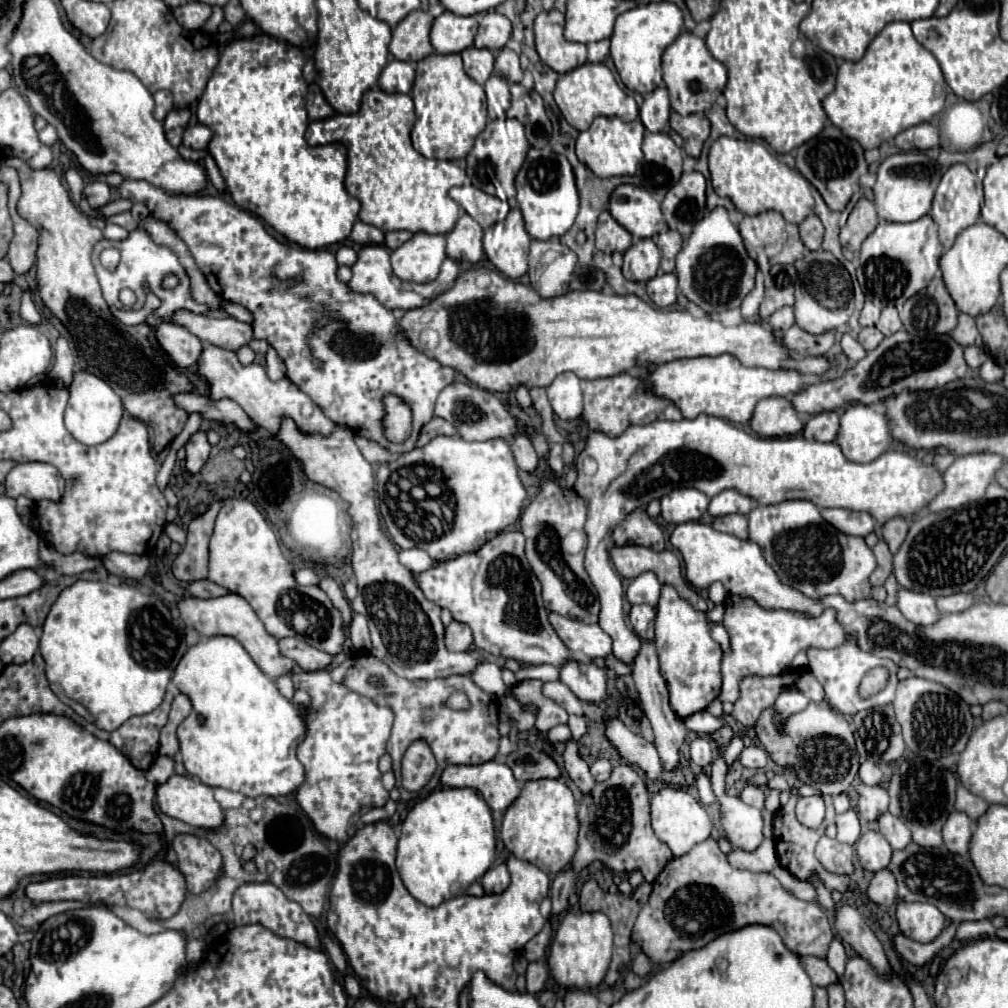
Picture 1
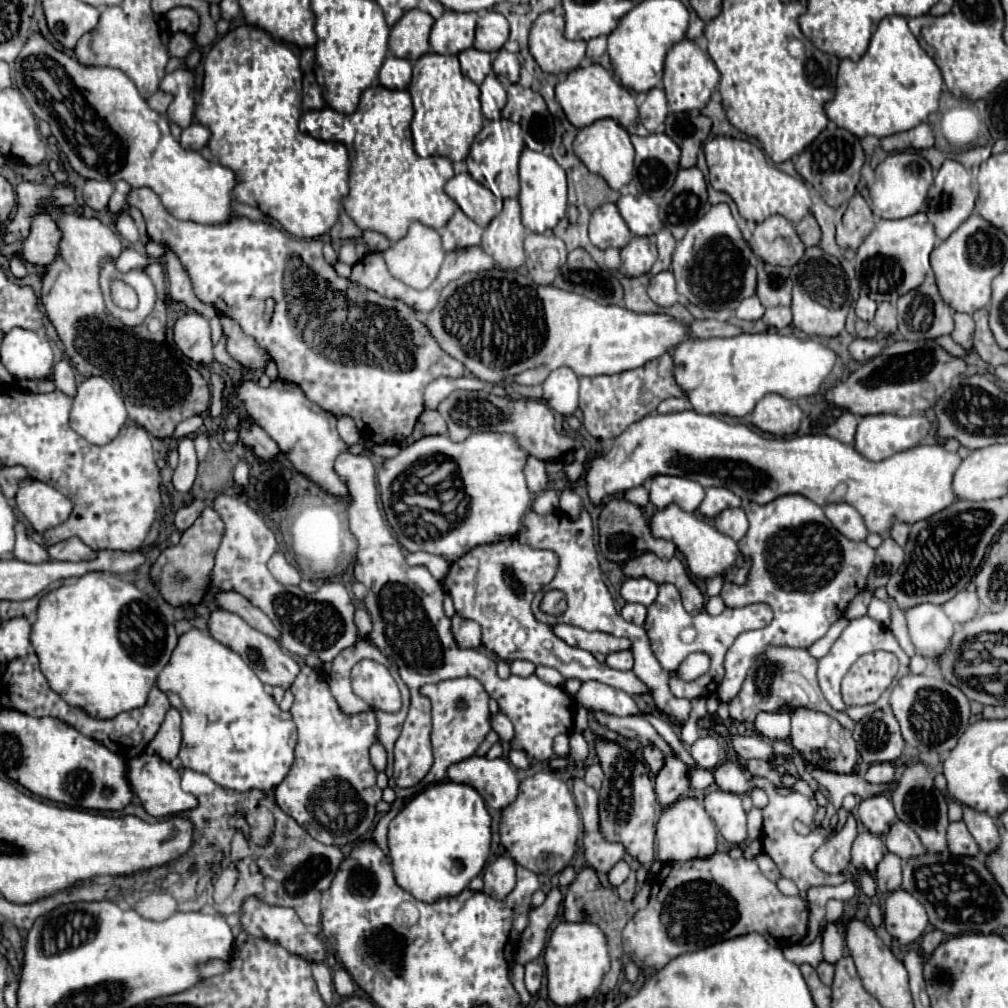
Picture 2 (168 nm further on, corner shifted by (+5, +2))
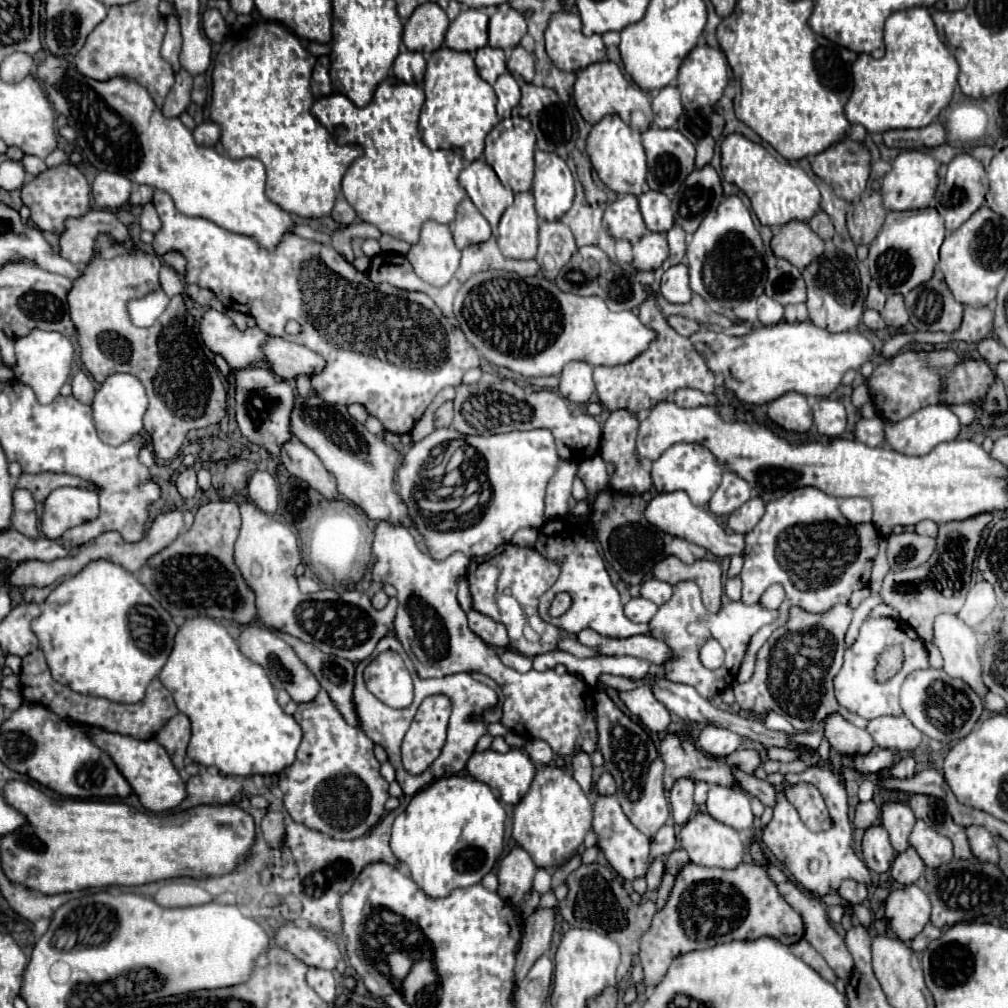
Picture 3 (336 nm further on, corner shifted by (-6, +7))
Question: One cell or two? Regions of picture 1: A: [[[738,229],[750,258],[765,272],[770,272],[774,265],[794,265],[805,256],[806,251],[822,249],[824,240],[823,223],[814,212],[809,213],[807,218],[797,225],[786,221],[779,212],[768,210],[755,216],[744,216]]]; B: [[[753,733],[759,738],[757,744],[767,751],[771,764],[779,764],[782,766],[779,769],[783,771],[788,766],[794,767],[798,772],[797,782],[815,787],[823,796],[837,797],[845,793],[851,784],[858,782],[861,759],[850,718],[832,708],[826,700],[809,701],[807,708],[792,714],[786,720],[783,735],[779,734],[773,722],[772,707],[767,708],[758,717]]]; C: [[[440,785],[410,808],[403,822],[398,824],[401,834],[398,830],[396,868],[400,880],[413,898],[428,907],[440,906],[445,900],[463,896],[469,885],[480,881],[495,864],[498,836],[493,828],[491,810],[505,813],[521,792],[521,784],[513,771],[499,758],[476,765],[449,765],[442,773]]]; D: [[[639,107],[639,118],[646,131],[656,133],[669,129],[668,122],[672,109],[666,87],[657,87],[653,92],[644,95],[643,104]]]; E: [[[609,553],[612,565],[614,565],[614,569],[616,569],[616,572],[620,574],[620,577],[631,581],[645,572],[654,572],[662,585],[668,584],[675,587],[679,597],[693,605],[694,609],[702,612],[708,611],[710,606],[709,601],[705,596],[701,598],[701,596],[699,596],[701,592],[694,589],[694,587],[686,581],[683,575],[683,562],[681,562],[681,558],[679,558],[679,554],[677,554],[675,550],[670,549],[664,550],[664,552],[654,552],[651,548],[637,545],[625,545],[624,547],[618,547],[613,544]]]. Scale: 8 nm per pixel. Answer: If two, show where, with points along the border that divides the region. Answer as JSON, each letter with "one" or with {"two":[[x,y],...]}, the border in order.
{"A":{"two":[[798,225],[800,240],[808,250]]},"B":"one","C":{"two":[[441,786],[472,787],[482,796],[484,802],[491,809]]},"D":"one","E":"one"}

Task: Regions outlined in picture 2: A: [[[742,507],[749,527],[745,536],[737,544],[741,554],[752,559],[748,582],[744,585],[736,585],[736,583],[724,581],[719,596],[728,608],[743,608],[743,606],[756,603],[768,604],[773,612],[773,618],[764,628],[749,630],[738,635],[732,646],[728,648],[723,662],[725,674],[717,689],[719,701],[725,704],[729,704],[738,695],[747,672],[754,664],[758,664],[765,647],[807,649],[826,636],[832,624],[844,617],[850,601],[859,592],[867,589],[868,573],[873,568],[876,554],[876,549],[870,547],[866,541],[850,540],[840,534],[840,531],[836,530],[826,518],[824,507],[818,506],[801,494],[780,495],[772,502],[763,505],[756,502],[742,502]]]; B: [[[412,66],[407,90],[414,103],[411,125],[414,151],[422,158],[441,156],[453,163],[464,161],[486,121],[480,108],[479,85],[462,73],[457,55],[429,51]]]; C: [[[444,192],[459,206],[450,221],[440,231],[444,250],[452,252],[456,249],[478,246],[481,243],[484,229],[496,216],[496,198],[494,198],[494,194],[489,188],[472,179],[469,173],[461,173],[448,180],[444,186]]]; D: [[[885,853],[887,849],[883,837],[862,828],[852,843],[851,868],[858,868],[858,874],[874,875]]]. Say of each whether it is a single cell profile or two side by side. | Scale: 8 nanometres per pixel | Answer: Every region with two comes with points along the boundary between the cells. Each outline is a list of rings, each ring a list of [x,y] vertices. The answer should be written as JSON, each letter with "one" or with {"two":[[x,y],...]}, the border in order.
{"A":"one","B":"one","C":{"two":[[460,208],[462,212],[484,228]]},"D":"one"}

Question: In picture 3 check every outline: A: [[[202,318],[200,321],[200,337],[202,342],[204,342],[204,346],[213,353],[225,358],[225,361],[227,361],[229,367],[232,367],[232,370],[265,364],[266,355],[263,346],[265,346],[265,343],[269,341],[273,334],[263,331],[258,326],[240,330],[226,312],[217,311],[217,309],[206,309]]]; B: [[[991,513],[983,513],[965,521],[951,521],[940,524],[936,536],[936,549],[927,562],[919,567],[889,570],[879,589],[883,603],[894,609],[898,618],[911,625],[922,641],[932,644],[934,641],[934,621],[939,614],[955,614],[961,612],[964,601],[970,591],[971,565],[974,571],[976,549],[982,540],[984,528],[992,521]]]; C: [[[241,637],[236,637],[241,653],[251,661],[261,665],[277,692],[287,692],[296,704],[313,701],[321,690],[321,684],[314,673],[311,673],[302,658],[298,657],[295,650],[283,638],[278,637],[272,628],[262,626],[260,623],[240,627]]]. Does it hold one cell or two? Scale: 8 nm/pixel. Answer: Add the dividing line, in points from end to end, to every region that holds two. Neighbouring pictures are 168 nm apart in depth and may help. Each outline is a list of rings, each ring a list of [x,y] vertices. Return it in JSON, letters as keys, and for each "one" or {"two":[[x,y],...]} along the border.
{"A":"one","B":"one","C":"one"}

